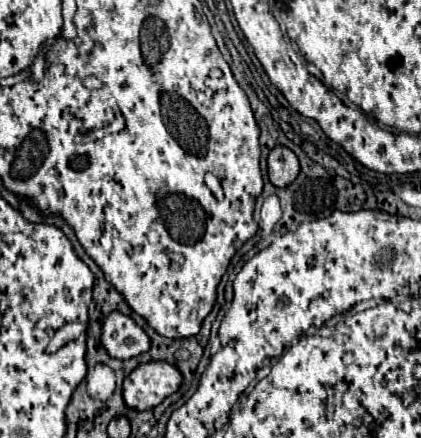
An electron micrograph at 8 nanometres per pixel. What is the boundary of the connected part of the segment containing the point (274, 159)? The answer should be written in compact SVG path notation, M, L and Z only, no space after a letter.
M276 145L268 155L268 177L272 185L286 187L290 185L300 171L298 157L284 145Z

